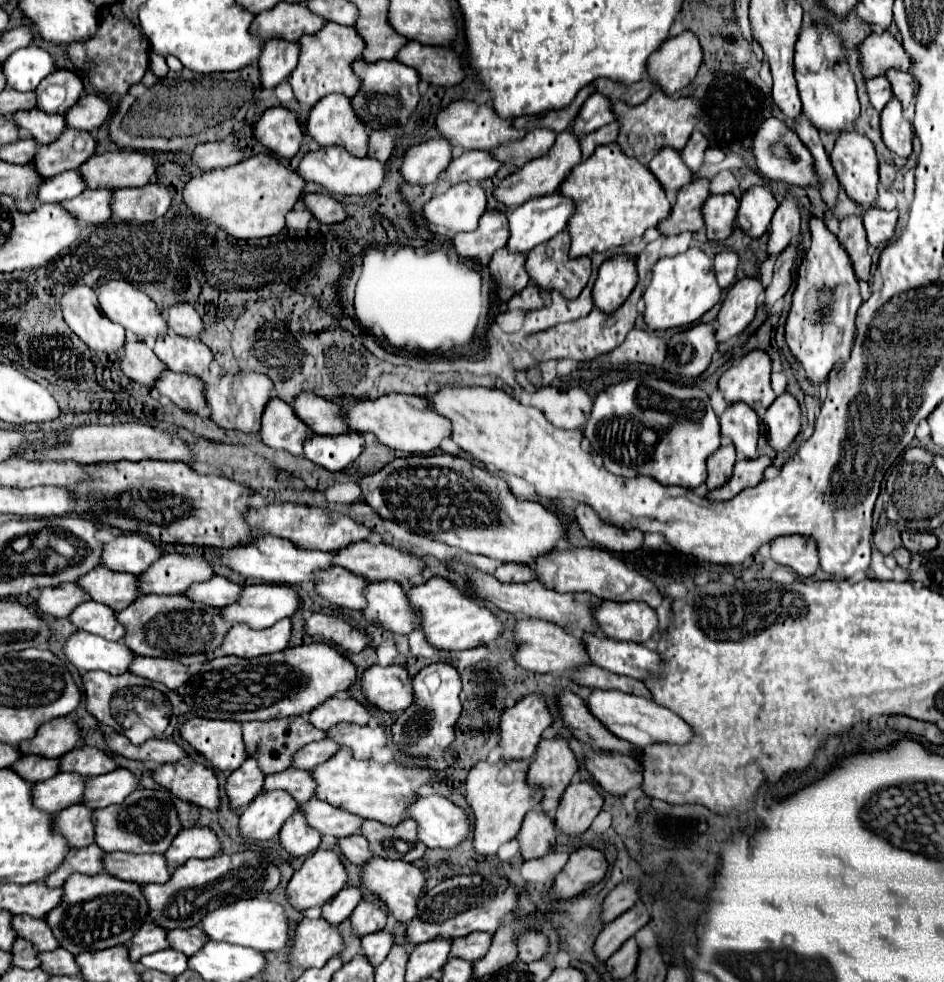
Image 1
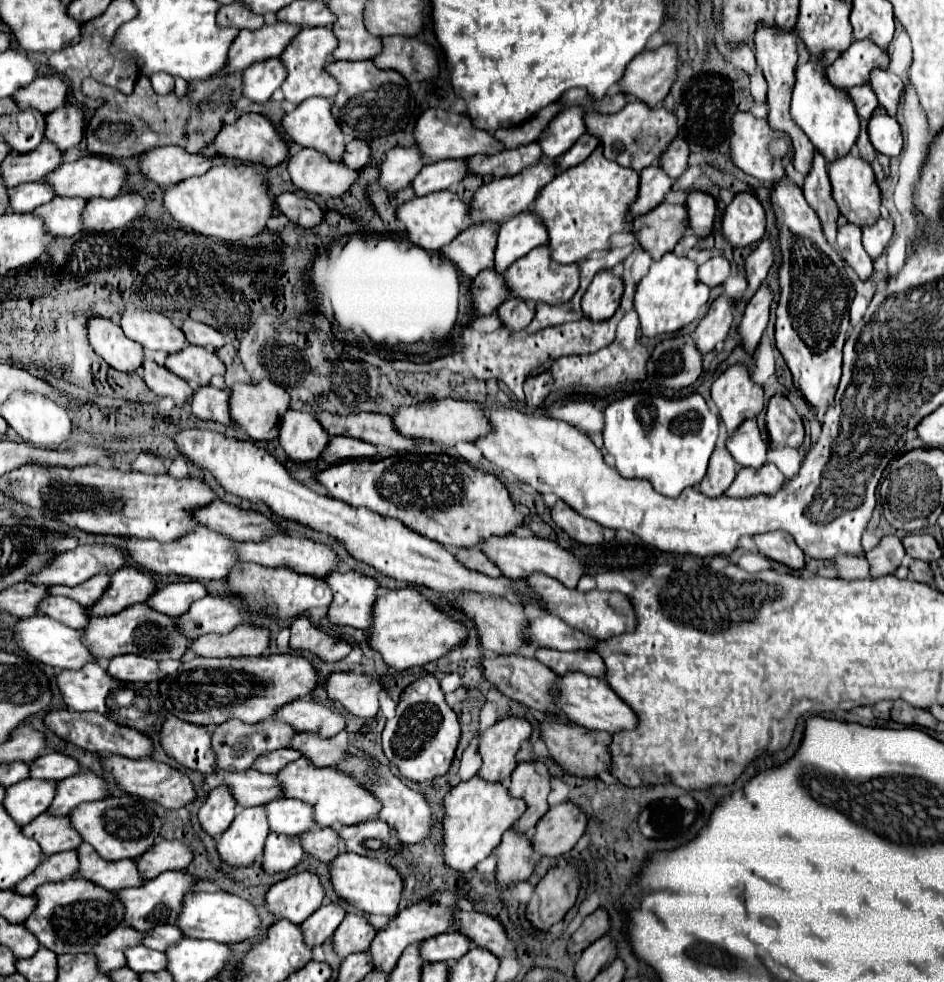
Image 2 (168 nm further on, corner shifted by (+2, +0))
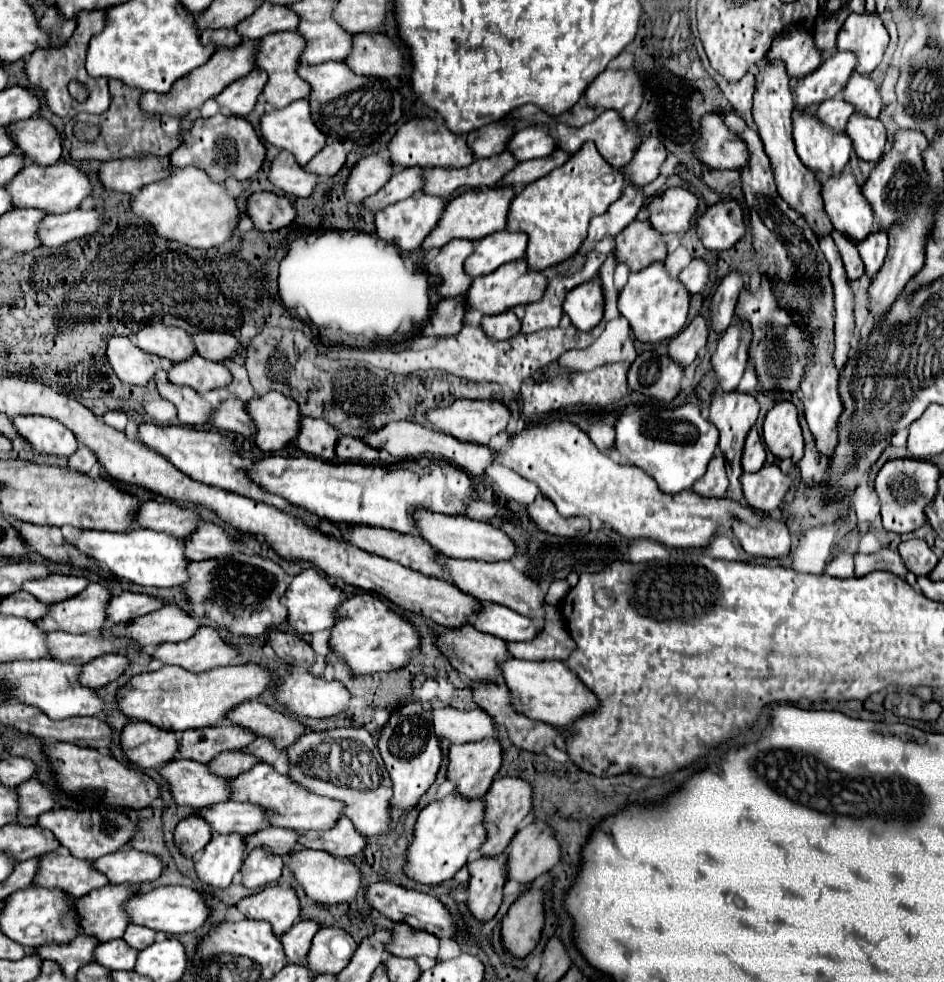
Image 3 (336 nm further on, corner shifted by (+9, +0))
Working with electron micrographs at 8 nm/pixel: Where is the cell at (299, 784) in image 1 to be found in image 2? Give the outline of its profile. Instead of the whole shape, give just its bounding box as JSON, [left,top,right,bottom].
[204,769,282,807]

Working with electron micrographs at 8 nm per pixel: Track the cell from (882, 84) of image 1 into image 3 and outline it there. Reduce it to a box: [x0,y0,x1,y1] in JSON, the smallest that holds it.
[817,93,855,131]

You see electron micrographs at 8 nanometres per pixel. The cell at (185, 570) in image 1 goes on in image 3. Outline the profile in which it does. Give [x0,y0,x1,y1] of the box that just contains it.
[37,583,113,633]

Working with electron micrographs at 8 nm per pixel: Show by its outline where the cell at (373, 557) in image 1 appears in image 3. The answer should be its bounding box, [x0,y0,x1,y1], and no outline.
[187,523,239,561]

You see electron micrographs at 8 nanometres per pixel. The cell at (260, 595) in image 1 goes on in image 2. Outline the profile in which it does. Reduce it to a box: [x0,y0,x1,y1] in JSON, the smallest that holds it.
[174,597,246,639]

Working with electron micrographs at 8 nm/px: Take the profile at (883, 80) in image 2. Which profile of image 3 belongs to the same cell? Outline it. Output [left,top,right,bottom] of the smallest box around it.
[845,73,883,117]

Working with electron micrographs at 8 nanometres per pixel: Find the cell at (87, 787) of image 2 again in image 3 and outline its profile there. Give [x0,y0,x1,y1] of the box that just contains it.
[17,779,55,825]

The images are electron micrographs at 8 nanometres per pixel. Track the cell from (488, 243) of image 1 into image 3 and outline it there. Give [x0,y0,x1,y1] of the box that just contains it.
[427,239,475,297]

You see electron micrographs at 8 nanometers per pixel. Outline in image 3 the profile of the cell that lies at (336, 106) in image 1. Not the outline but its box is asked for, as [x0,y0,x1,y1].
[261,99,325,165]

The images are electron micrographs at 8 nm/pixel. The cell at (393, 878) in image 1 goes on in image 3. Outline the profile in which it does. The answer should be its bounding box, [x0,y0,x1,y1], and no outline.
[285,849,365,905]

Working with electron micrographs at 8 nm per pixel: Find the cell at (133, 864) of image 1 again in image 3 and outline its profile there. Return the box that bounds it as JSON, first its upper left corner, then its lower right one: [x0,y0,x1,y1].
[35,847,109,899]

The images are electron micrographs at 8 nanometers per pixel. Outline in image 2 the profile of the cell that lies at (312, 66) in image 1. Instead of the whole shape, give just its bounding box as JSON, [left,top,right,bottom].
[280,27,338,105]

